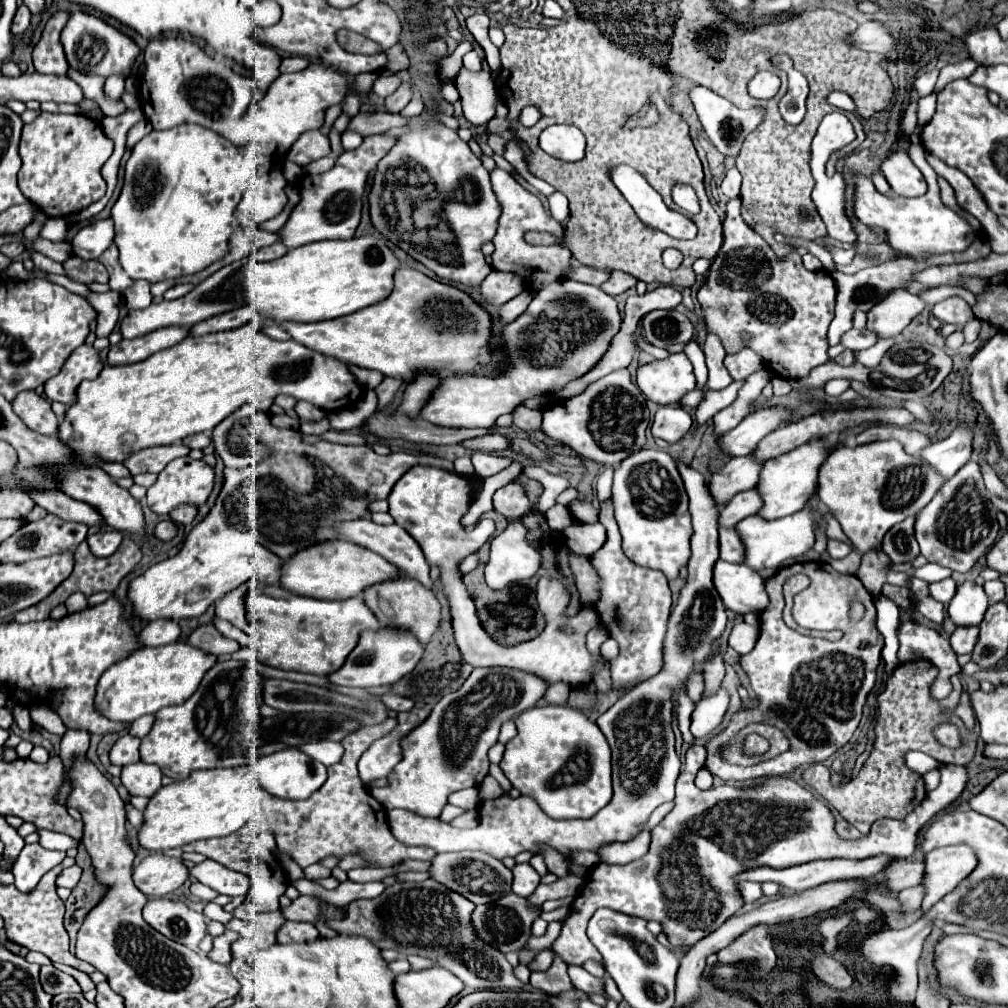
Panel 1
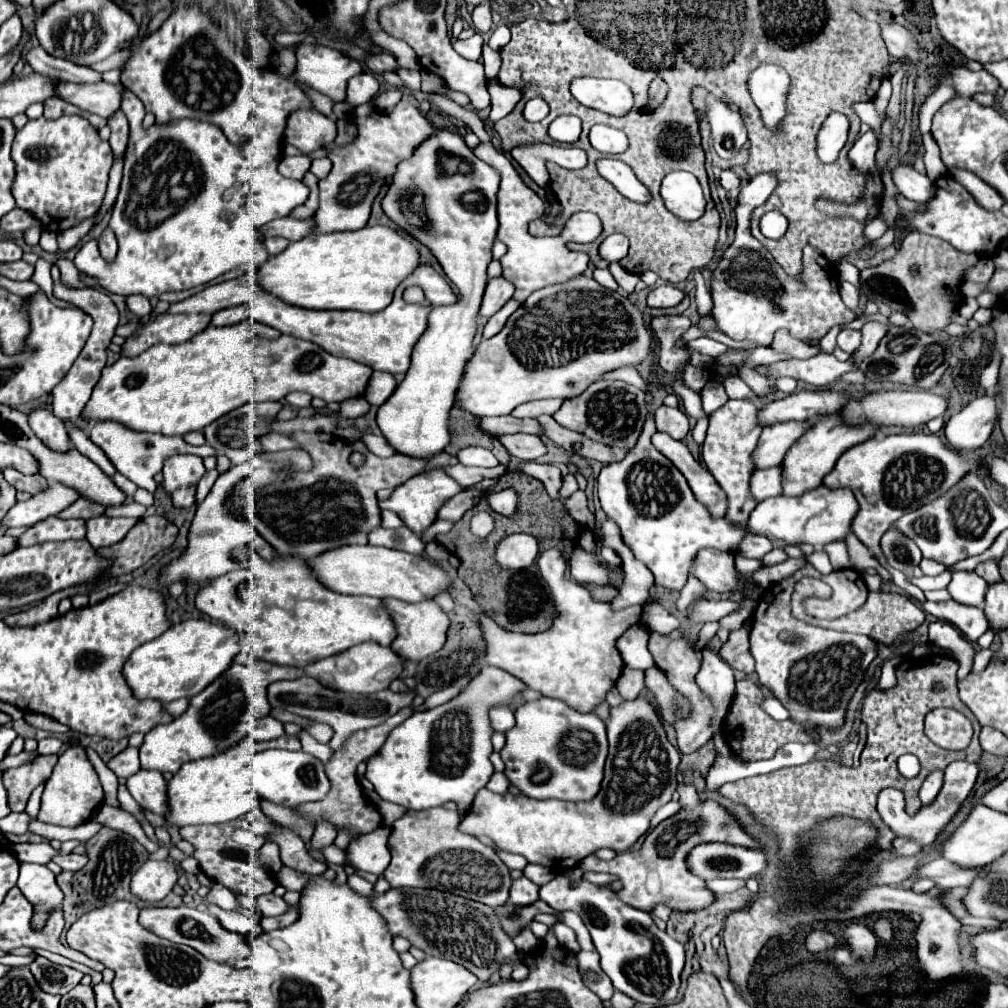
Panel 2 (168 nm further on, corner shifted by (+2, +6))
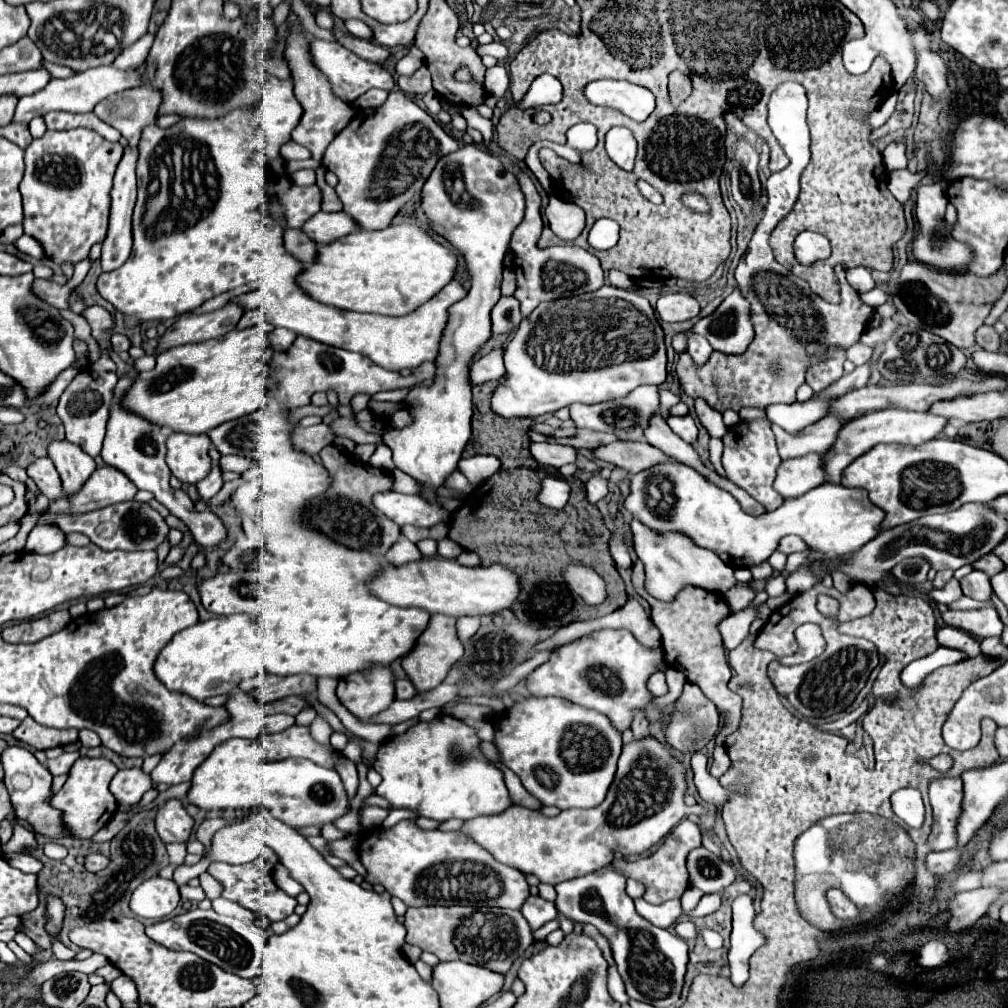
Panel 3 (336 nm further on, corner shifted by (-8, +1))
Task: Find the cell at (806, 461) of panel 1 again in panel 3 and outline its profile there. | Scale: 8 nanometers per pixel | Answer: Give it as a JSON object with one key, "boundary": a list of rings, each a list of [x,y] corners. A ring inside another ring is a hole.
{"boundary":[[[879,410],[875,414],[865,414],[855,420],[847,422],[847,428],[839,432],[839,440],[823,454],[827,456],[827,482],[839,484],[839,478],[843,470],[861,454],[869,452],[877,444],[909,444],[909,446],[919,446],[927,440],[933,440],[941,434],[943,426],[947,424],[945,418],[933,416],[929,412],[911,412],[911,410]]]}

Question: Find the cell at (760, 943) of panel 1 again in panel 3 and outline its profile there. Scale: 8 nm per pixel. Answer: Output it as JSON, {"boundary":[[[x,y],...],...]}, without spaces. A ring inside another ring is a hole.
{"boundary":[[[979,888],[979,890],[969,890],[969,892],[959,892],[955,894],[949,904],[949,922],[947,930],[949,932],[967,932],[989,908],[989,904],[1001,894],[999,888]]]}

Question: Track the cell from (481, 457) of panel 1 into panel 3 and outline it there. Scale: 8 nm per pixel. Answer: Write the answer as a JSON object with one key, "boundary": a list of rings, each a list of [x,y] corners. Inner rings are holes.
{"boundary":[[[477,454],[477,456],[461,460],[459,470],[469,478],[473,486],[479,486],[481,482],[485,482],[489,476],[493,476],[499,470],[499,458],[491,454]]]}

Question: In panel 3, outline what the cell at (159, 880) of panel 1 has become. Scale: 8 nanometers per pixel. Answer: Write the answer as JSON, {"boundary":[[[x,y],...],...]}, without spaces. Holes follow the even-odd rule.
{"boundary":[[[155,876],[155,878],[149,878],[137,886],[137,890],[131,896],[129,908],[139,918],[161,920],[177,908],[179,900],[181,900],[179,886],[173,880]]]}

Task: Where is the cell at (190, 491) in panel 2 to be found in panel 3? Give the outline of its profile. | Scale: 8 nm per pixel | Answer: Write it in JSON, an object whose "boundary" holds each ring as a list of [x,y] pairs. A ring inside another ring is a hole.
{"boundary":[[[213,464],[213,470],[209,472],[207,478],[203,478],[199,484],[197,484],[197,492],[199,492],[199,498],[201,500],[211,500],[223,486],[223,478],[221,478],[221,468],[217,464]]]}

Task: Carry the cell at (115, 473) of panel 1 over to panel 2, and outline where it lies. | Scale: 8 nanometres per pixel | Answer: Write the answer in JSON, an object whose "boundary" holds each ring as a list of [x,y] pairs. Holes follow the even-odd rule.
{"boundary":[[[67,427],[67,431],[69,431],[69,439],[71,439],[73,447],[75,447],[81,455],[85,455],[85,457],[89,457],[93,463],[97,463],[105,475],[109,475],[109,477],[115,475],[113,463],[107,459],[107,455],[105,455],[97,445],[91,443],[87,431],[77,431],[77,429],[73,429],[73,427]]]}

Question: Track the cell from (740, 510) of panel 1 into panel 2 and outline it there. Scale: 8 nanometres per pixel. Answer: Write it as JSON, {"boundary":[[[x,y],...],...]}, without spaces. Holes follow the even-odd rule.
{"boundary":[[[777,465],[777,467],[769,467],[769,469],[757,469],[753,473],[753,497],[757,501],[763,501],[767,497],[775,497],[775,495],[781,495],[781,473],[783,473],[783,467]]]}

